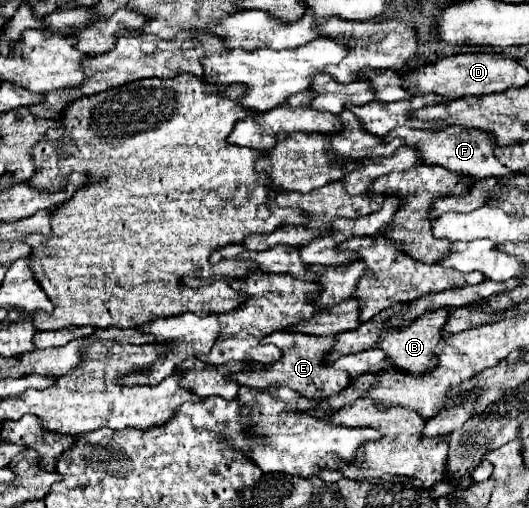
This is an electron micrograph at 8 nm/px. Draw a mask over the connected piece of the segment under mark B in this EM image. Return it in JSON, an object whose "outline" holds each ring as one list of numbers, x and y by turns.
{"outline":[[445,308,433,310,433,312,425,312,413,324,383,334,383,338,379,340,379,348,387,354,387,358,397,368,401,368,401,370,405,370,405,372,409,372,413,376,421,376,421,372,431,372,433,364,437,364,435,346,445,338,443,336,443,328,445,328,447,320,449,320,449,310,445,310]]}

